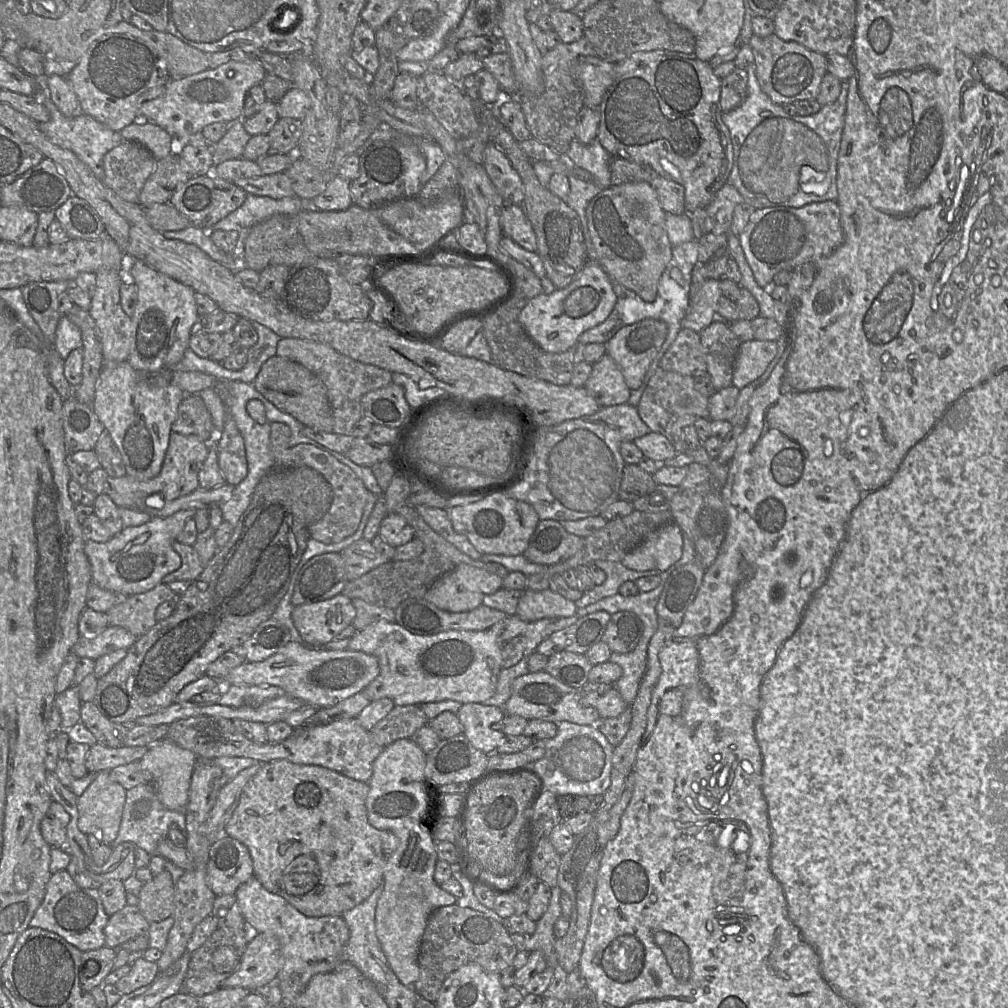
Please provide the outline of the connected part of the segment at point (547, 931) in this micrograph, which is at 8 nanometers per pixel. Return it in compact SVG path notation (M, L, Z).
M551 888L551 898L546 912L536 921L536 929L526 943L525 951L539 950L544 954L548 967L555 968L558 964L554 950L554 923L561 916L561 889Z

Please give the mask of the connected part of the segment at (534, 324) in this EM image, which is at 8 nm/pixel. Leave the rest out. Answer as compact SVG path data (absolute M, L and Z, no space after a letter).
M588 260L576 279L567 287L532 298L521 310L519 322L542 350L563 353L578 342L580 334L604 322L616 303L613 281L597 261Z

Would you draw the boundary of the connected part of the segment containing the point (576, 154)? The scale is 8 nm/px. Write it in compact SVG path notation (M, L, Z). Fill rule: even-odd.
M575 138L570 143L565 156L571 163L590 172L593 176L593 182L601 190L611 186L609 165L612 156L600 144L598 139L589 144L583 144Z

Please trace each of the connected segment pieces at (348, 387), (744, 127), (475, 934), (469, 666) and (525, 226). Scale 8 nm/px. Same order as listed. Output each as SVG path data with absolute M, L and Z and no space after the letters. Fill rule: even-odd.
M281 338L277 344L276 354L302 364L322 380L332 407L333 432L336 434L350 435L354 424L362 418L361 397L392 382L392 372L356 361L339 353L328 344L313 340Z
M753 62L747 68L748 94L744 102L737 108L723 112L722 120L728 127L733 146L733 168L728 183L734 186L744 198L744 203L756 210L771 206L803 207L814 202L827 200L837 201L838 156L842 133L845 126L849 81L842 81L842 89L838 99L812 115L801 116L787 113L781 105L775 104L761 90L756 77L757 67ZM812 168L812 175L805 186L800 186L801 170Z
M456 903L437 908L429 916L421 939L418 954L420 974L413 988L420 997L435 1003L443 982L459 967L468 963L476 963L487 972L501 974L503 970L512 964L517 952L518 949L501 922L471 908L459 907Z
M386 620L368 625L357 631L347 649L373 655L379 664L379 674L362 690L368 700L390 698L394 705L421 705L429 702L454 700L465 703L483 703L492 697L496 690L498 675L502 670L502 647L490 629L483 631L449 630L434 635L416 635L396 622Z
M506 204L501 213L503 236L530 252L537 251L537 238L521 205Z

